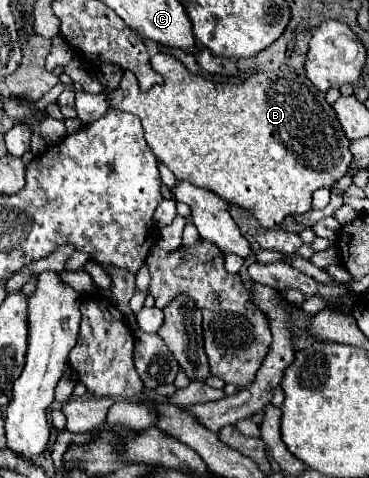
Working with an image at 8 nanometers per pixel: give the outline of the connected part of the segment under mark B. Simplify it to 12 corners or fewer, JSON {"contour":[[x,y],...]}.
{"contour":[[55,35],[49,71],[141,119],[177,179],[263,227],[307,213],[353,153],[307,77],[241,85],[157,53],[115,91]]}

